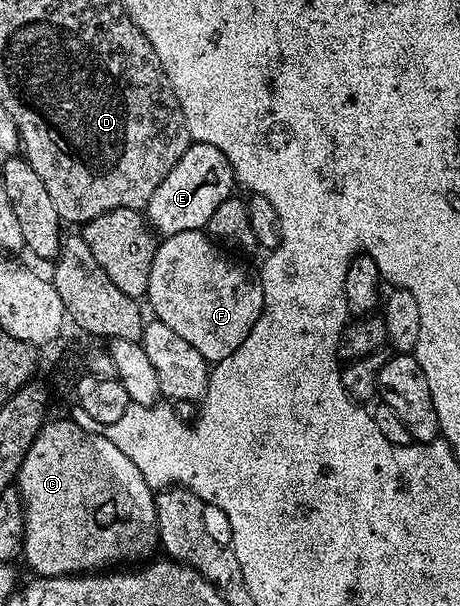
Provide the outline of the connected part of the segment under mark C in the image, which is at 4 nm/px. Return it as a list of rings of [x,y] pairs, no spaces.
[[[58,418],[55,422],[46,420],[42,429],[38,432],[37,439],[33,441],[23,456],[22,465],[16,475],[16,489],[22,495],[22,505],[26,511],[26,527],[22,537],[22,549],[24,559],[35,571],[35,575],[44,578],[65,578],[67,576],[81,576],[91,572],[102,572],[107,568],[118,568],[121,562],[142,562],[155,557],[154,549],[157,551],[160,546],[158,539],[158,517],[156,516],[156,504],[154,503],[156,494],[150,485],[146,483],[144,476],[135,464],[124,456],[105,433],[89,434],[86,430],[81,430],[74,422],[69,422],[66,418]]]

